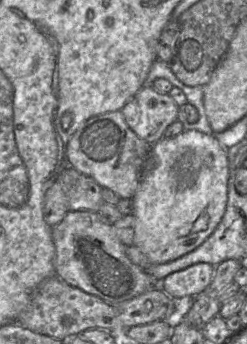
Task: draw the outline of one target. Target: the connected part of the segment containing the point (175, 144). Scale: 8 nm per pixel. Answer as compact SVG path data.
M184 130L182 133L172 138L163 136L151 145L150 153L145 162L138 188L131 199L133 204L132 215L135 219L133 245L143 252L152 265L173 261L195 250L214 232L219 225L227 206L228 179L231 173L227 149L227 147L221 145L214 135L208 135L197 130Z

